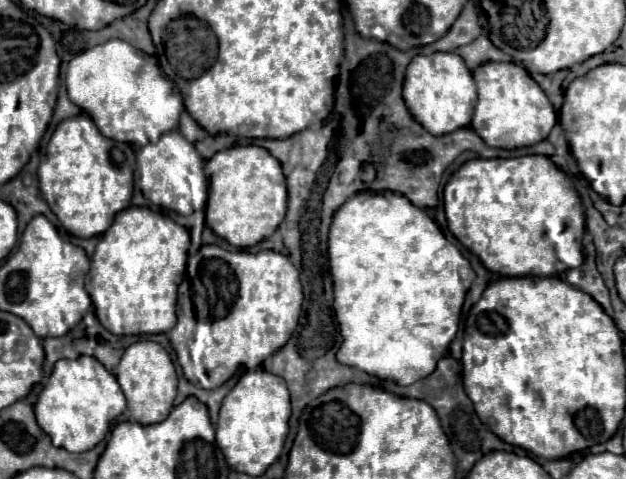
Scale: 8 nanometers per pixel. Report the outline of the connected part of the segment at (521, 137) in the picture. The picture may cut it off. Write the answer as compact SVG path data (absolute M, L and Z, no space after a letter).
M488 61L472 69L478 85L478 103L470 127L484 139L486 145L498 149L518 149L540 143L556 125L556 111L540 85L528 71L516 63Z

